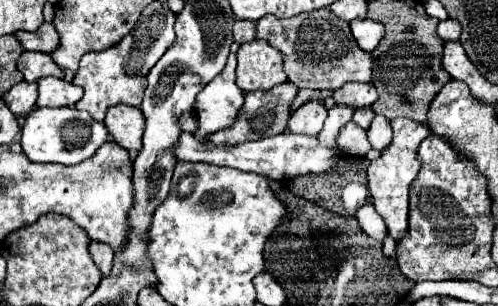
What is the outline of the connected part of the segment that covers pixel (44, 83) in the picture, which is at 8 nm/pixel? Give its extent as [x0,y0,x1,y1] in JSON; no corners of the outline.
[37,76,83,108]

